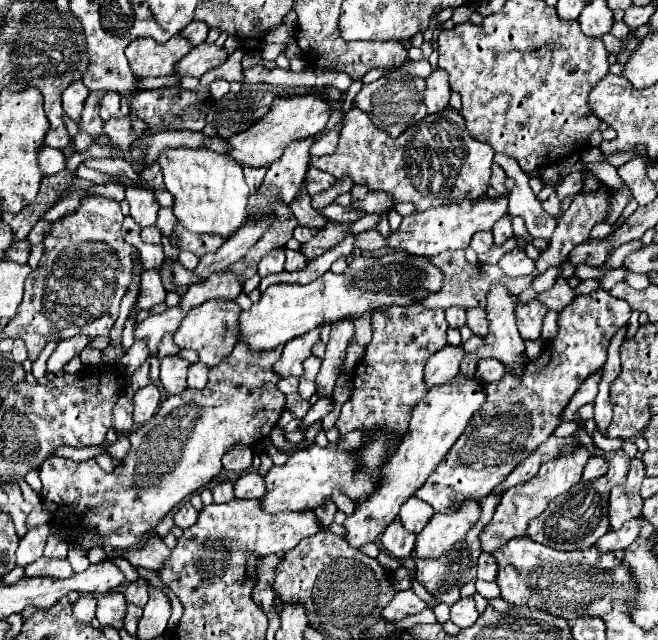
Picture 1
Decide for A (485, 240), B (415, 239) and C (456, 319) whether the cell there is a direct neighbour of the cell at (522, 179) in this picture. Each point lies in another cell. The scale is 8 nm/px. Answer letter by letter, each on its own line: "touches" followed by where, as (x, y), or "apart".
A: apart
B: touches (508, 205)
C: apart

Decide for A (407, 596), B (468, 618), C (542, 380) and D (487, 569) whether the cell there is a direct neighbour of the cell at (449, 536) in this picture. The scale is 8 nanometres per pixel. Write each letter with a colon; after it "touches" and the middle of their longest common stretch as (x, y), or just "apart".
A: apart
B: apart
C: touches (458, 506)
D: apart

